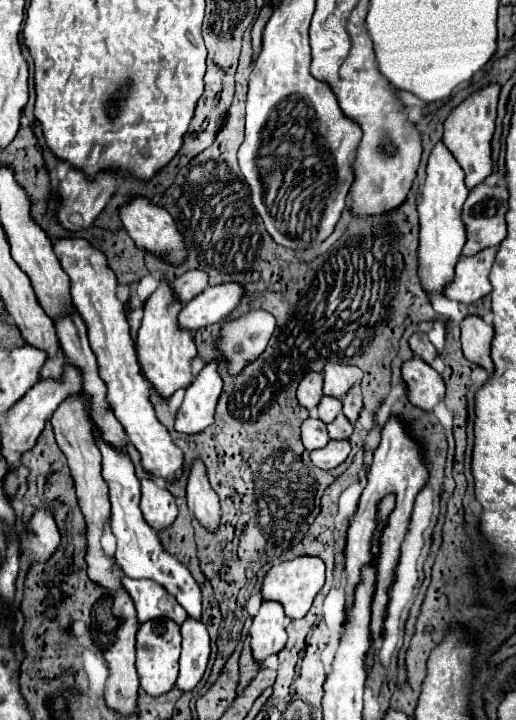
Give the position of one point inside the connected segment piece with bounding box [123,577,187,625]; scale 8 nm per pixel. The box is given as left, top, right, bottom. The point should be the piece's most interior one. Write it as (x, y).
(151, 600)

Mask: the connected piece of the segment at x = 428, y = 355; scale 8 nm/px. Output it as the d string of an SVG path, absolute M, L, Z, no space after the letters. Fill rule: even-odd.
M413 333L411 339L409 339L409 347L411 351L421 357L425 363L431 363L435 357L437 357L437 351L433 347L433 343L427 339L425 333Z

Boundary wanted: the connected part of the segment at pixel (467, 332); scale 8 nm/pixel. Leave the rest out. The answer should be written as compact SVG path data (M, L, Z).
M469 315L461 321L461 343L463 353L469 361L481 365L489 375L493 375L493 363L489 357L489 345L495 331L481 317Z

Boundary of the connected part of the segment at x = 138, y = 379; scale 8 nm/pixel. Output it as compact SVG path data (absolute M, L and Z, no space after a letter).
M61 239L55 243L55 255L59 257L63 271L71 279L71 297L77 313L87 325L89 345L95 351L99 377L107 383L107 401L123 425L129 441L141 455L141 467L153 477L161 477L175 483L183 473L183 451L171 441L169 431L157 421L153 405L149 401L149 383L143 379L135 355L135 345L129 335L129 325L125 319L125 307L117 299L117 279L109 269L105 255L91 247L85 239Z

